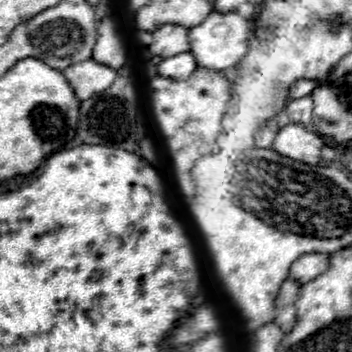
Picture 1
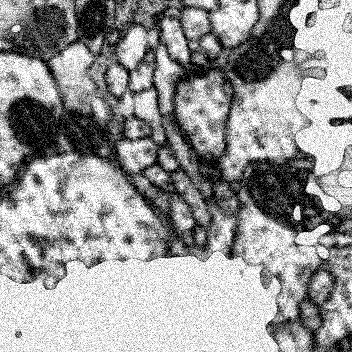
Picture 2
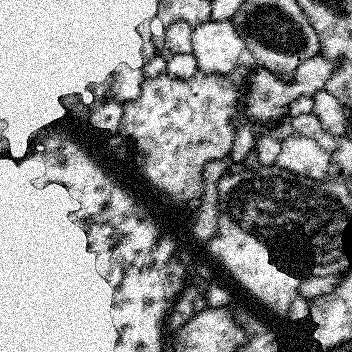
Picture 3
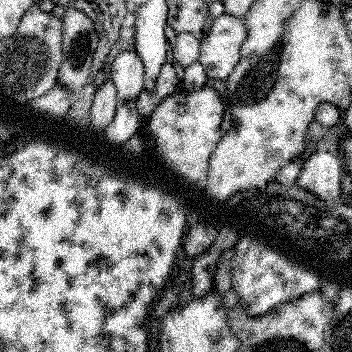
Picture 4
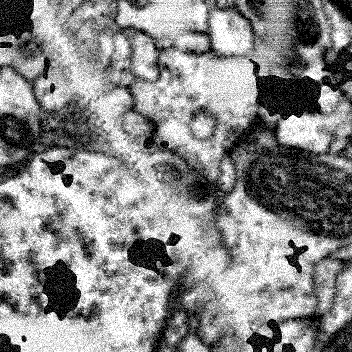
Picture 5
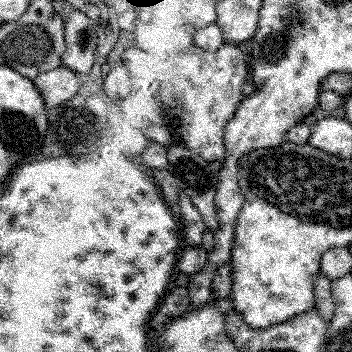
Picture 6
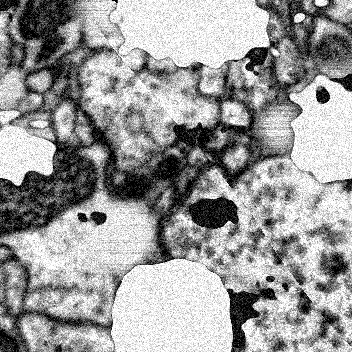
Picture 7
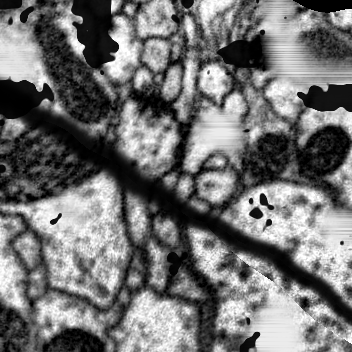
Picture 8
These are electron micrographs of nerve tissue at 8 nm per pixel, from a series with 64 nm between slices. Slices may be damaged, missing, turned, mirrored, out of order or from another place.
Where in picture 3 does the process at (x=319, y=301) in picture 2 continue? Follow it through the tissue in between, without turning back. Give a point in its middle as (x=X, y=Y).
(x=314, y=287)

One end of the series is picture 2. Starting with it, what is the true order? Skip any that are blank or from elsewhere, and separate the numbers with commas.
2, 8, 4, 6, 1, 3, 7, 5

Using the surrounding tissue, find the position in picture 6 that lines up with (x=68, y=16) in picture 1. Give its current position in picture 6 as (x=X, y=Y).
(x=35, y=25)

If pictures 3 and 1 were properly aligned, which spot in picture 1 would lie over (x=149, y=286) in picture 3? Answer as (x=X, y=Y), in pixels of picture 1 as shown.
(x=142, y=310)

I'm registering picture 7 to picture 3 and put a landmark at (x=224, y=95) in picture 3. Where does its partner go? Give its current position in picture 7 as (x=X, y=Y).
(x=99, y=68)

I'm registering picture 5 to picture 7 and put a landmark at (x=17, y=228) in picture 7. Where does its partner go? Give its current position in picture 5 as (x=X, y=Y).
(x=319, y=231)

